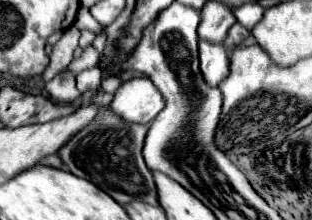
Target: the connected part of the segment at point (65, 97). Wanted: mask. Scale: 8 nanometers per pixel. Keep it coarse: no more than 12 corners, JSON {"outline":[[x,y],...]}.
{"outline":[[67,70],[45,82],[45,90],[59,104],[75,102],[81,92]]}

